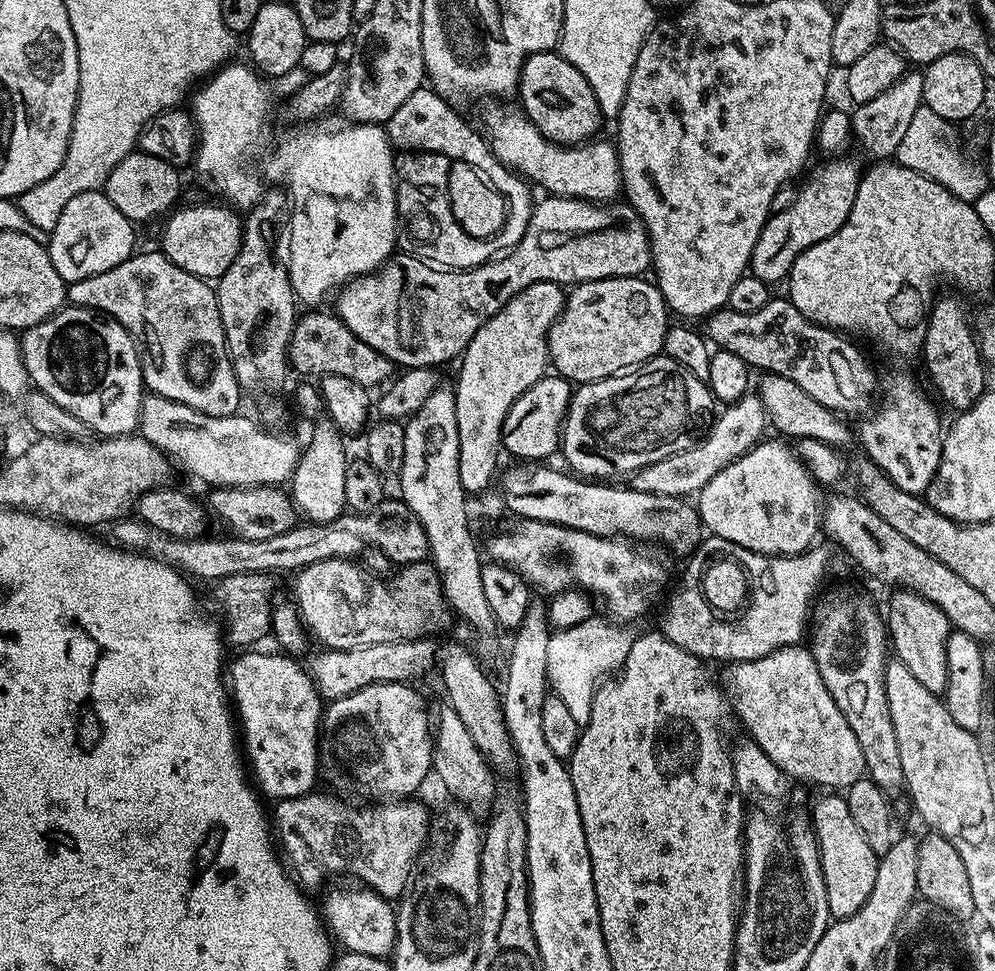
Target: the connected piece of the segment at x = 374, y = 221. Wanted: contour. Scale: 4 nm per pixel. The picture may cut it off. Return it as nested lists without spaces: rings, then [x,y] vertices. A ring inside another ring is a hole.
[[[228,62],[217,68],[195,89],[196,97],[190,105],[198,137],[194,168],[202,175],[208,176],[213,190],[218,195],[225,196],[220,198],[236,210],[253,208],[264,195],[267,184],[283,186],[286,189],[292,197],[292,233],[287,258],[292,293],[301,305],[323,305],[320,303],[328,295],[331,297],[348,281],[381,268],[397,247],[394,149],[388,141],[387,131],[381,125],[353,124],[339,115],[336,117],[332,116],[334,114],[328,114],[293,127],[296,129],[286,133],[273,146],[272,152],[268,152],[264,135],[268,132],[269,89],[265,81],[255,71],[250,70],[247,63],[236,63]],[[243,80],[252,87],[252,132],[246,133],[245,136],[240,133],[240,83]]]

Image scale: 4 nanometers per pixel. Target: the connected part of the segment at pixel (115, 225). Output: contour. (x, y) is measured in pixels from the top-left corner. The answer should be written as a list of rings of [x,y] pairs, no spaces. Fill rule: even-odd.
[[[101,189],[75,195],[67,202],[48,236],[46,247],[54,270],[69,284],[113,269],[133,255],[134,228],[133,221],[126,218]]]

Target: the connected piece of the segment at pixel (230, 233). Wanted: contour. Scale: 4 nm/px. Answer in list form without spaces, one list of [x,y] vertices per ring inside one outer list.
[[[223,203],[220,204],[192,204],[189,208],[177,207],[163,221],[164,233],[161,234],[158,244],[159,251],[163,252],[166,258],[170,258],[174,266],[182,266],[186,274],[194,274],[209,282],[215,282],[222,274],[226,274],[230,262],[234,262],[242,246],[244,237],[241,213]]]

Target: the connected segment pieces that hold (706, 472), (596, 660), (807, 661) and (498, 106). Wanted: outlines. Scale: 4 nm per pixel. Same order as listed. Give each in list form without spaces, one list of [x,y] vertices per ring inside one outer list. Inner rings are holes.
[[[749,394],[738,402],[727,405],[724,413],[711,421],[705,440],[697,439],[689,448],[681,452],[666,454],[666,458],[658,458],[658,462],[650,462],[642,466],[630,477],[630,486],[634,490],[642,490],[642,494],[662,494],[681,498],[695,497],[718,470],[722,470],[730,462],[734,462],[743,452],[748,452],[759,444],[765,435],[766,417],[764,406],[759,395]],[[764,432],[764,433],[763,433]]]
[[[591,618],[568,629],[553,631],[546,646],[546,674],[551,695],[562,698],[574,722],[582,726],[590,722],[594,694],[602,678],[615,673],[624,665],[634,639],[633,633],[623,632],[620,629],[623,627],[604,620]]]
[[[807,647],[778,648],[769,656],[753,661],[729,663],[723,670],[718,680],[735,719],[737,716],[744,723],[748,731],[745,733],[762,746],[766,758],[778,765],[785,776],[793,781],[821,784],[824,790],[847,790],[865,775],[862,746],[858,746],[858,738],[854,738],[854,730],[850,730],[850,722],[842,718],[842,710],[838,710],[834,698],[830,698],[830,690],[826,690],[826,682],[822,682],[822,674],[818,674],[818,666]]]
[[[504,102],[489,104],[492,105],[484,112],[484,124],[488,127],[486,139],[492,145],[492,153],[513,172],[527,178],[533,185],[541,184],[545,188],[543,191],[553,196],[612,202],[621,195],[620,163],[616,157],[616,145],[611,139],[593,138],[571,146],[555,144],[536,129],[534,122],[530,122],[519,107],[507,108]]]

